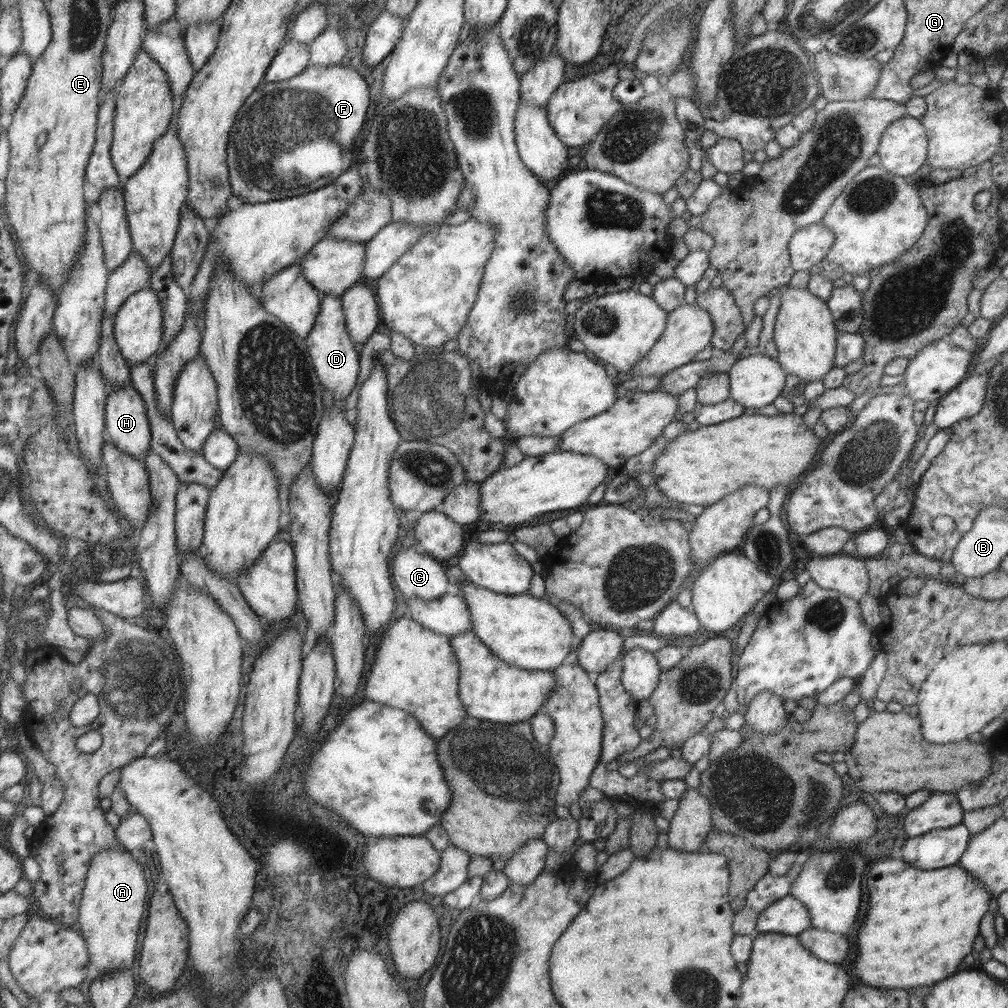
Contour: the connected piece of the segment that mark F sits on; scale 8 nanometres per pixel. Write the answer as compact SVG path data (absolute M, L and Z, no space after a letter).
M291 40L282 45L268 67L264 81L250 94L237 113L228 142L227 165L233 197L256 204L269 200L286 199L312 192L334 182L342 170L348 170L354 156L354 140L364 126L370 92L367 81L341 64L317 65L310 60L309 45Z

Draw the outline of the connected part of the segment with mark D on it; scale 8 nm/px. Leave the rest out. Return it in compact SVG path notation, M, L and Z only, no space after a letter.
M320 292L320 294L320 312L317 314L316 322L305 341L308 344L312 367L322 386L332 392L335 400L345 400L358 382L360 369L358 352L360 348L355 342L352 342L351 336L348 334L341 298L332 293Z

